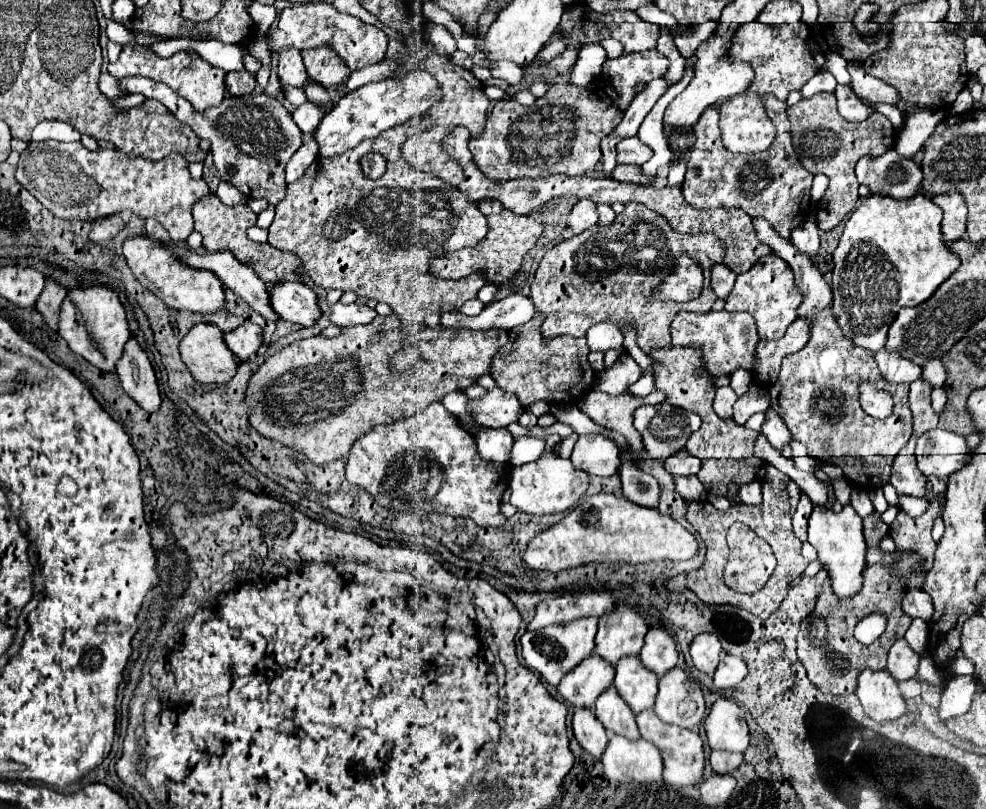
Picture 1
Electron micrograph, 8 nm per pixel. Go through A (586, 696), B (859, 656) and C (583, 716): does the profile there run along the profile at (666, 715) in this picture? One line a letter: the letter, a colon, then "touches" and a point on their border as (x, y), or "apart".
A: apart
B: apart
C: apart

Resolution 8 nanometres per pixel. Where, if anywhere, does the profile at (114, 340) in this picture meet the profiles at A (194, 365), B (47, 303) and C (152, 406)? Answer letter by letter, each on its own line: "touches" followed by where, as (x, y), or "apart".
A: apart
B: touches (60, 311)
C: touches (122, 353)

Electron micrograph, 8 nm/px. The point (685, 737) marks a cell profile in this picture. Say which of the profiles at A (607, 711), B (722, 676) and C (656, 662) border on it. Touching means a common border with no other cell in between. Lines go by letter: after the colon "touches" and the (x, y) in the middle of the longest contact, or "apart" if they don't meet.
A: touches (637, 725)
B: apart
C: apart

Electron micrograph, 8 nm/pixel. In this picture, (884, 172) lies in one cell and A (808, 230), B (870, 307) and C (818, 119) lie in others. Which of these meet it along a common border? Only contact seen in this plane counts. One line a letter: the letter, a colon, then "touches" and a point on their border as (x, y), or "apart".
A: apart
B: touches (895, 197)
C: touches (864, 156)

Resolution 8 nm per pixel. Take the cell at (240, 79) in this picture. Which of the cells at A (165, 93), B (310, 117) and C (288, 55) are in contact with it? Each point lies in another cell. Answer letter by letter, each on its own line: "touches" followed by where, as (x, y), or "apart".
A: touches (241, 95)
B: apart
C: apart

